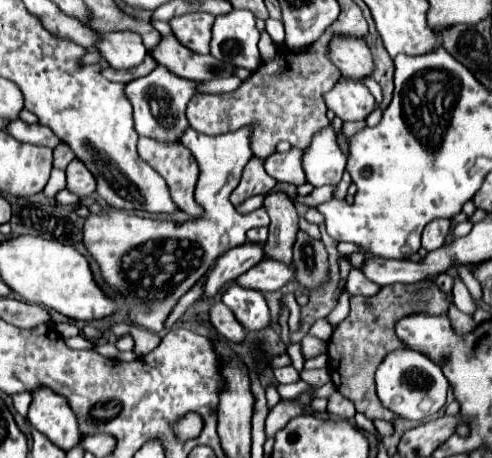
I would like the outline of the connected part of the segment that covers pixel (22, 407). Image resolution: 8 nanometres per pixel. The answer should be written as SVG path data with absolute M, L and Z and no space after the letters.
M24 392L24 394L16 394L16 396L12 396L12 398L14 398L14 408L16 408L22 416L26 416L28 406L30 406L30 402L32 402L32 396L30 396L28 392Z

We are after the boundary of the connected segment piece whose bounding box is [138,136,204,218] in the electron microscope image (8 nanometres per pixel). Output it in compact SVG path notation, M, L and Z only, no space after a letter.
M142 136L142 138L138 140L138 154L140 154L140 158L142 158L146 164L150 164L150 166L166 180L166 184L168 184L168 188L170 188L170 196L172 196L172 200L178 204L178 208L180 208L182 212L186 212L186 214L190 214L190 216L194 216L194 218L198 218L198 216L204 214L204 210L202 210L202 208L198 206L198 202L194 200L194 188L196 188L200 170L198 170L198 164L196 164L194 156L190 154L190 150L188 150L186 146L182 146L180 142L170 144L170 142L160 142L160 140Z

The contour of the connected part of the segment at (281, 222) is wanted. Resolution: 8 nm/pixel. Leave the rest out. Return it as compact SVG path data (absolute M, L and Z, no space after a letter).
M270 194L264 200L266 210L270 212L270 236L264 244L266 258L292 264L292 246L296 242L298 228L298 212L294 208L292 198L286 194Z

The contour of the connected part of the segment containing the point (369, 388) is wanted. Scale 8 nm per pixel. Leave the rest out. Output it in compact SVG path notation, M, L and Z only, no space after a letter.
M418 282L418 284L390 284L382 286L376 296L352 296L350 298L350 314L348 318L336 326L330 342L328 342L328 374L332 376L332 382L336 390L354 402L356 410L364 414L368 420L386 420L394 422L398 416L382 406L382 402L376 396L376 384L374 384L374 372L382 364L384 356L406 348L402 340L396 336L394 326L400 318L426 312L430 316L446 314L452 306L452 294L442 292L436 282Z

